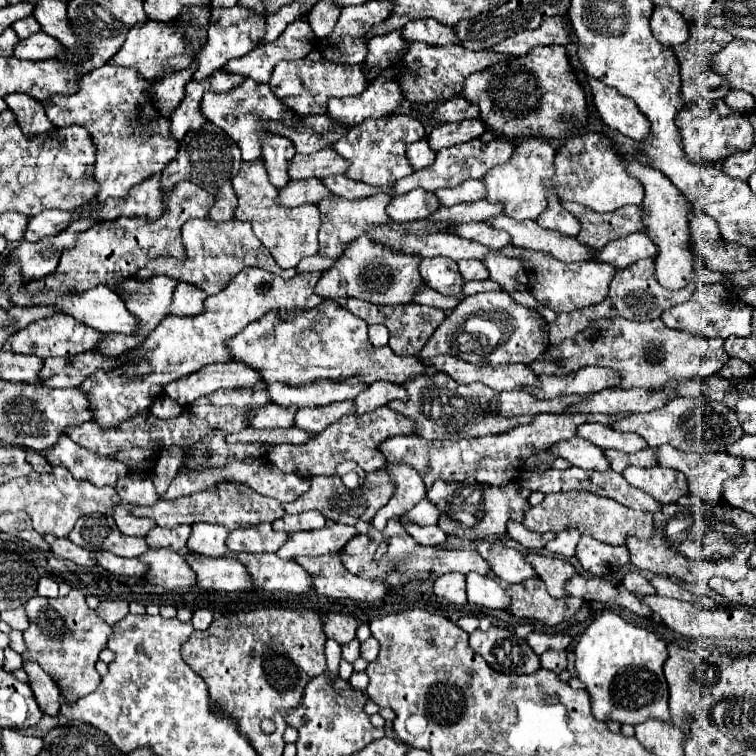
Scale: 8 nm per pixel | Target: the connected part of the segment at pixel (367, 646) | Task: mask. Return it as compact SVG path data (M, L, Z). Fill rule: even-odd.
M370 637L368 641L362 643L362 647L360 647L360 657L370 663L370 661L374 661L374 659L378 657L378 651L380 651L380 645L376 645L374 637Z

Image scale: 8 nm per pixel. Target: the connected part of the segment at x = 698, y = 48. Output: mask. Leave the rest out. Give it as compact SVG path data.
M692 23L690 25L690 39L682 45L672 47L674 55L680 63L680 99L684 101L684 105L694 105L700 101L714 101L714 99L722 99L728 93L728 85L724 83L724 79L720 79L710 67L708 67L708 57L712 57L712 53L720 51L722 47L726 47L730 41L734 39L734 35L730 35L724 29L718 27L710 27L710 25L698 25Z

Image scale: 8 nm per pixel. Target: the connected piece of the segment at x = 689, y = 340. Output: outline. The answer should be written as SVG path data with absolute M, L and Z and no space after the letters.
M622 317L598 319L592 321L586 329L582 329L572 339L564 339L558 345L550 345L540 357L528 367L536 375L572 375L588 365L608 367L618 373L620 381L612 389L632 389L642 387L648 391L660 391L672 381L692 379L692 377L708 377L722 369L722 365L730 359L724 351L724 341L720 337L700 337L688 331L678 331L666 327L660 319L652 321L630 321Z

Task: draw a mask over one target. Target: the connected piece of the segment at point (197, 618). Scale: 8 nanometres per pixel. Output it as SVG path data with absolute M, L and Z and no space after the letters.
M197 609L194 611L191 621L195 629L204 631L204 629L207 629L211 625L213 620L212 610Z

